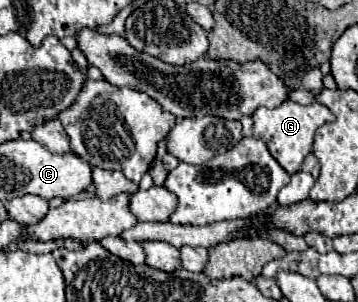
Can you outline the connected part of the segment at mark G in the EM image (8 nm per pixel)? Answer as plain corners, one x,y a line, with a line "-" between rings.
287,100
277,108
257,108
255,110
253,136
267,144
271,156
279,162
279,166
283,166
283,170
287,170
287,174
295,174
301,170
305,156
311,152
315,130
327,122
333,122
333,120
335,120
333,112
323,104
301,106
297,102

